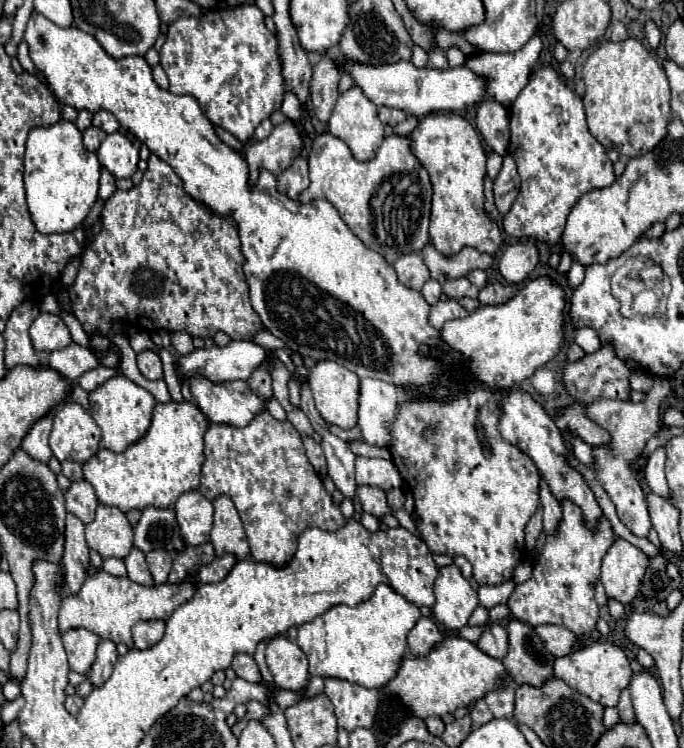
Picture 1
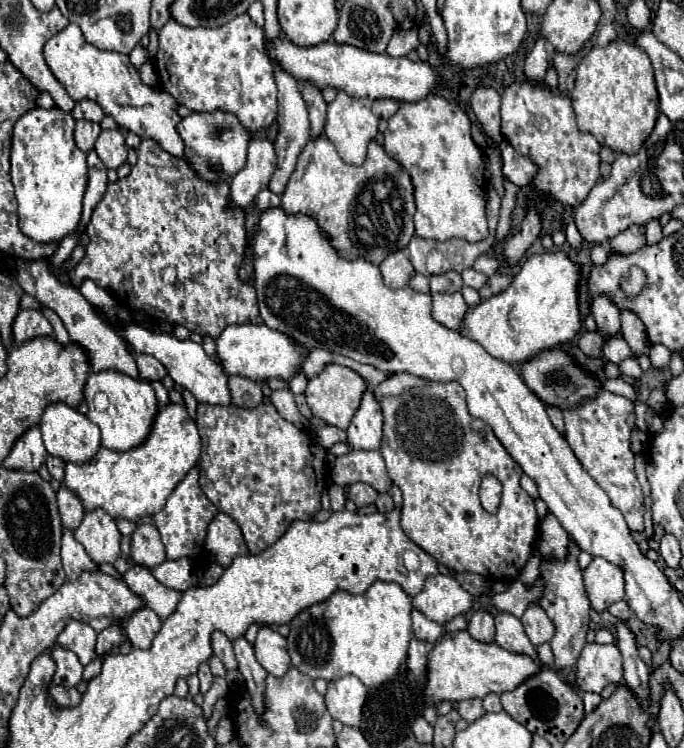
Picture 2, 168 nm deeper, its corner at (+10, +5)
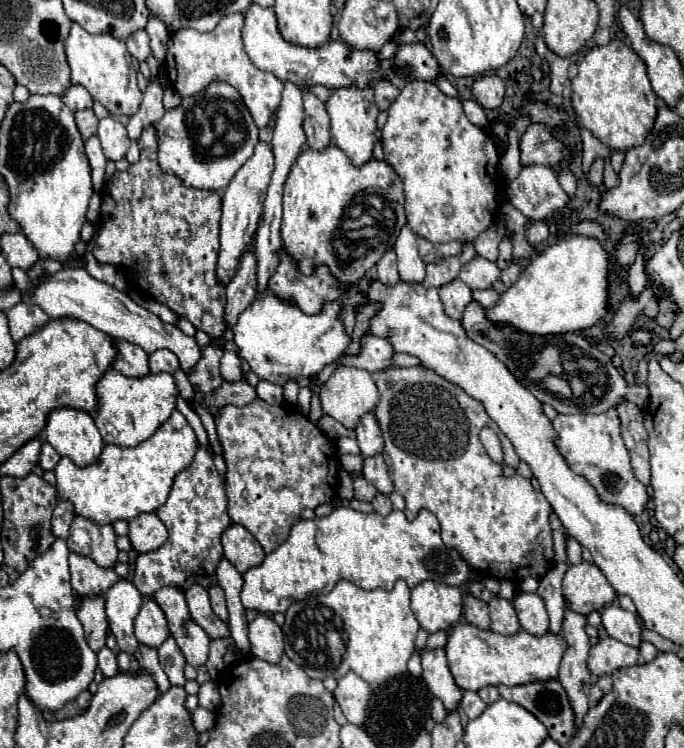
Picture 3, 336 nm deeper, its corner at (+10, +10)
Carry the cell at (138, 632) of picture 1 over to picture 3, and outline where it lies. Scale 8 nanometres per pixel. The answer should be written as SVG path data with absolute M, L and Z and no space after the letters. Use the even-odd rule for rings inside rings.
M144 598L144 604L134 620L134 634L140 644L160 648L160 644L170 636L166 616L152 598Z

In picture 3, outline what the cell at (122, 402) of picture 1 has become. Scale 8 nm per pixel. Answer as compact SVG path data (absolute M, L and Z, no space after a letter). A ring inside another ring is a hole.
M112 368L104 372L104 376L96 384L96 426L100 428L104 444L130 448L148 440L170 418L172 410L176 408L176 394L178 390L172 374L148 374L144 378L128 378Z

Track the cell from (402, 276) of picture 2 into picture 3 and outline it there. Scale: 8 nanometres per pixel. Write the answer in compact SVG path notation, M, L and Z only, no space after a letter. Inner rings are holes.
M388 250L380 262L376 264L376 270L378 270L378 280L382 284L396 284L400 282L400 276L398 276L398 266L396 266L396 252L394 250Z

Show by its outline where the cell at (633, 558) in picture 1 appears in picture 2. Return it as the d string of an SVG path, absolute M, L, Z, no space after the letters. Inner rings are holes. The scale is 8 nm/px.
M594 557L592 563L582 571L582 577L590 607L596 613L602 613L612 603L624 599L624 573L606 559Z

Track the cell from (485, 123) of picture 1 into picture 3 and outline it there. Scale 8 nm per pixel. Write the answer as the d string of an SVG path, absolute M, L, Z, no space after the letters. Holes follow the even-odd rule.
M494 74L480 76L472 84L472 96L484 110L496 110L504 100L504 82Z

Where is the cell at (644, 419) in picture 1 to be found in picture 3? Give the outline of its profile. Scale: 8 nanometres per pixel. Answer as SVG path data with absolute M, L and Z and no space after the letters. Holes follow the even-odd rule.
M616 408L602 414L558 414L552 424L558 432L556 446L560 454L576 474L584 476L598 490L604 502L618 504L632 516L644 512L648 494L630 466L630 454L622 442L622 426Z

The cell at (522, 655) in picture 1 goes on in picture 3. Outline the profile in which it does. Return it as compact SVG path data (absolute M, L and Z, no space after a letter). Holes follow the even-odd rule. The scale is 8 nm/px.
M494 596L490 600L490 618L492 618L492 630L504 636L512 636L520 630L520 622L516 618L516 610L510 600L504 600L500 596Z

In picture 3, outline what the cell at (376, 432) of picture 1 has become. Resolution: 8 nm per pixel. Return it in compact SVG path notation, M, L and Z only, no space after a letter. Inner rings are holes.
M368 412L368 414L364 414L360 418L354 432L356 432L356 440L358 440L358 446L360 446L364 458L380 454L384 450L380 424L378 424L378 420L376 420L376 416L372 412Z

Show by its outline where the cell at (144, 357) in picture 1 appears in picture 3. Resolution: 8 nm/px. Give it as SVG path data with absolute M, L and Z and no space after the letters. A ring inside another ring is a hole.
M156 350L156 352L152 352L148 356L148 366L150 366L152 374L160 374L160 372L174 374L180 368L178 358L170 350Z

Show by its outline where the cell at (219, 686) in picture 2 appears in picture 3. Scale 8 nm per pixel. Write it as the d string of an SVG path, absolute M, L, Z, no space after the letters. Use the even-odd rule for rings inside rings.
M198 706L194 712L192 712L192 720L194 720L194 726L198 732L204 732L204 730L210 730L214 726L214 714L202 706Z

